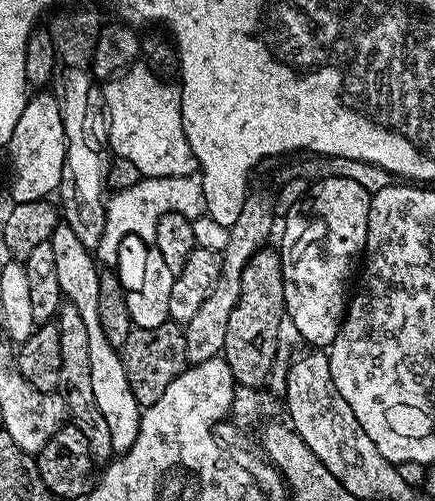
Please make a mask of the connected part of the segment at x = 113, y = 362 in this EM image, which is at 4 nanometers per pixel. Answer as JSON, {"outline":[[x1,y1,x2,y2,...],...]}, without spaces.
{"outline":[[67,224,56,226,49,242,54,251,55,274,59,290,67,303,78,309,78,314,85,321,86,334,89,337,90,384,93,385,94,398,98,403,99,411,102,412,106,424,110,427,113,453,124,453,133,446,134,440,137,439,142,410,134,398,129,381,126,380,125,366,120,353,108,342,100,325,98,316,99,267,91,251,83,246,78,236]]}

